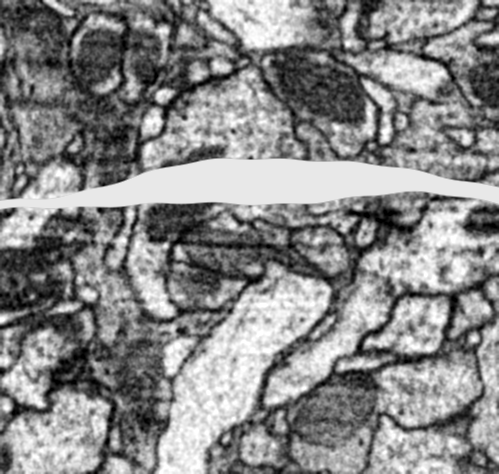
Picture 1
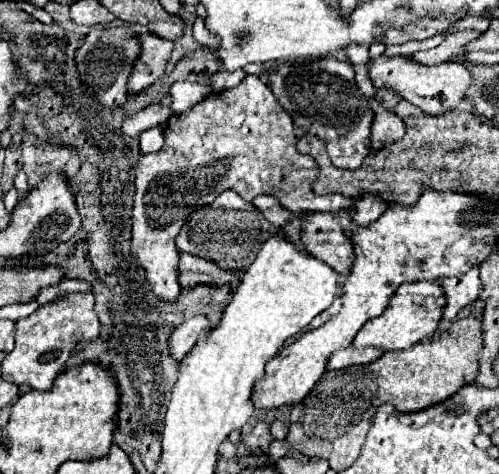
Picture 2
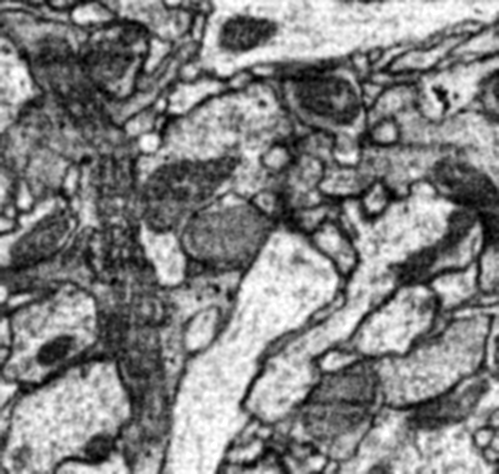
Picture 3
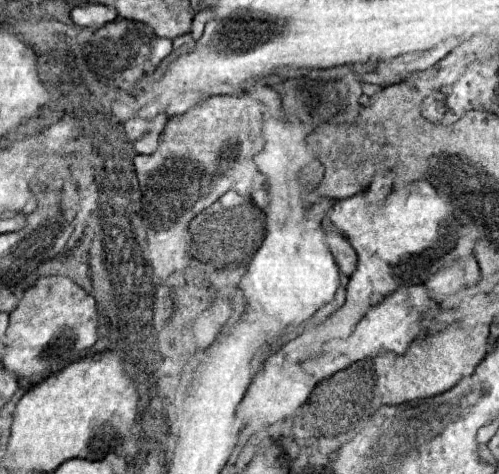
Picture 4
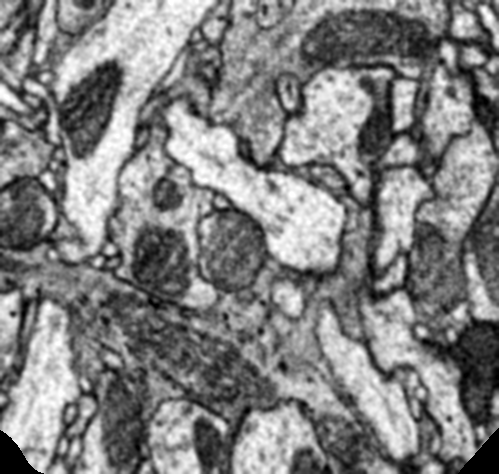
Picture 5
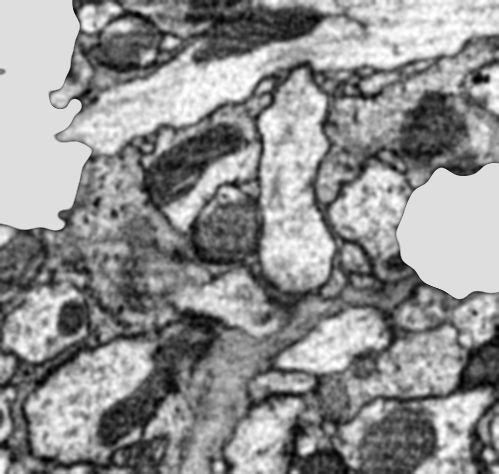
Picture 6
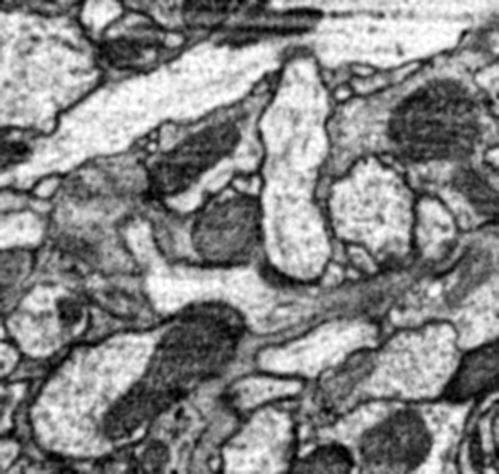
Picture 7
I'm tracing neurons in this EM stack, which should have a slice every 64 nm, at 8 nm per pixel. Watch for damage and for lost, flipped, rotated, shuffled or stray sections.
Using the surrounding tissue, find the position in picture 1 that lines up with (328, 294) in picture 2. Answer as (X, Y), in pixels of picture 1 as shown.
(328, 303)

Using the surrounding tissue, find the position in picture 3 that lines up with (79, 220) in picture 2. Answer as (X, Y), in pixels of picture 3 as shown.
(79, 220)

